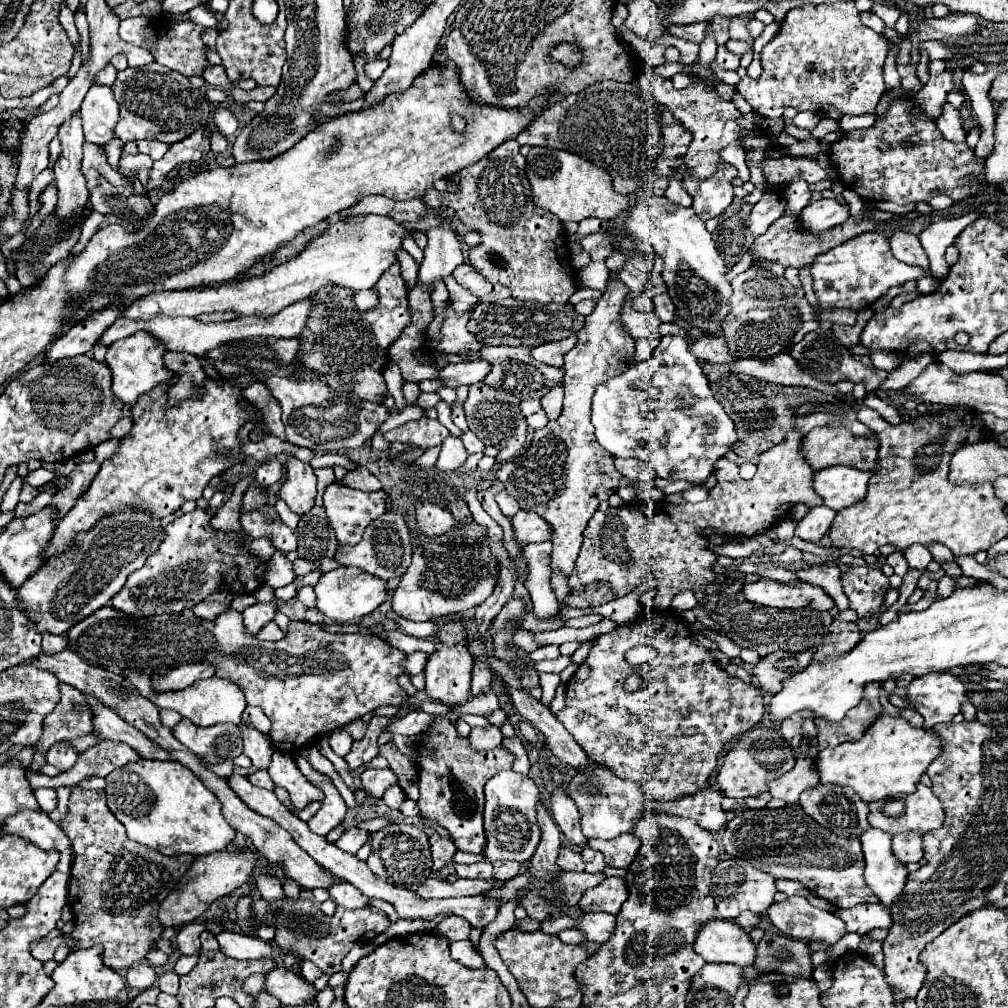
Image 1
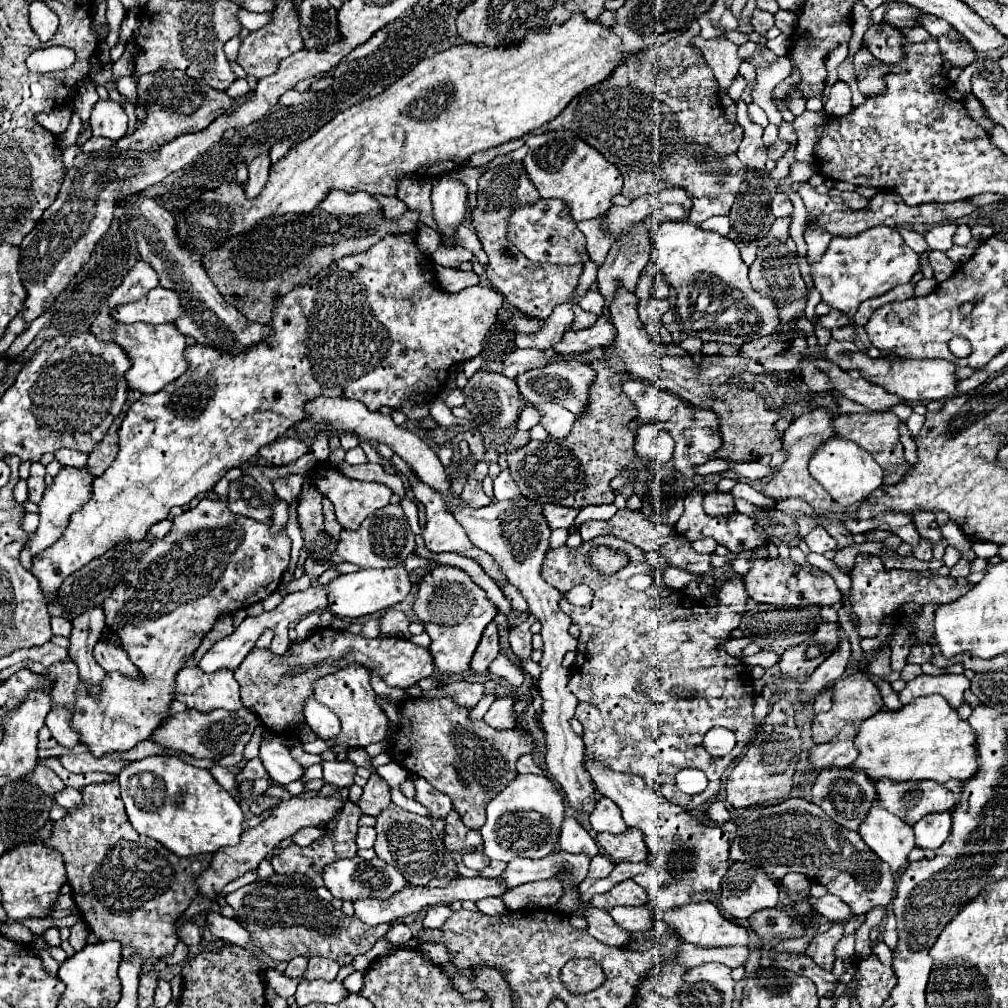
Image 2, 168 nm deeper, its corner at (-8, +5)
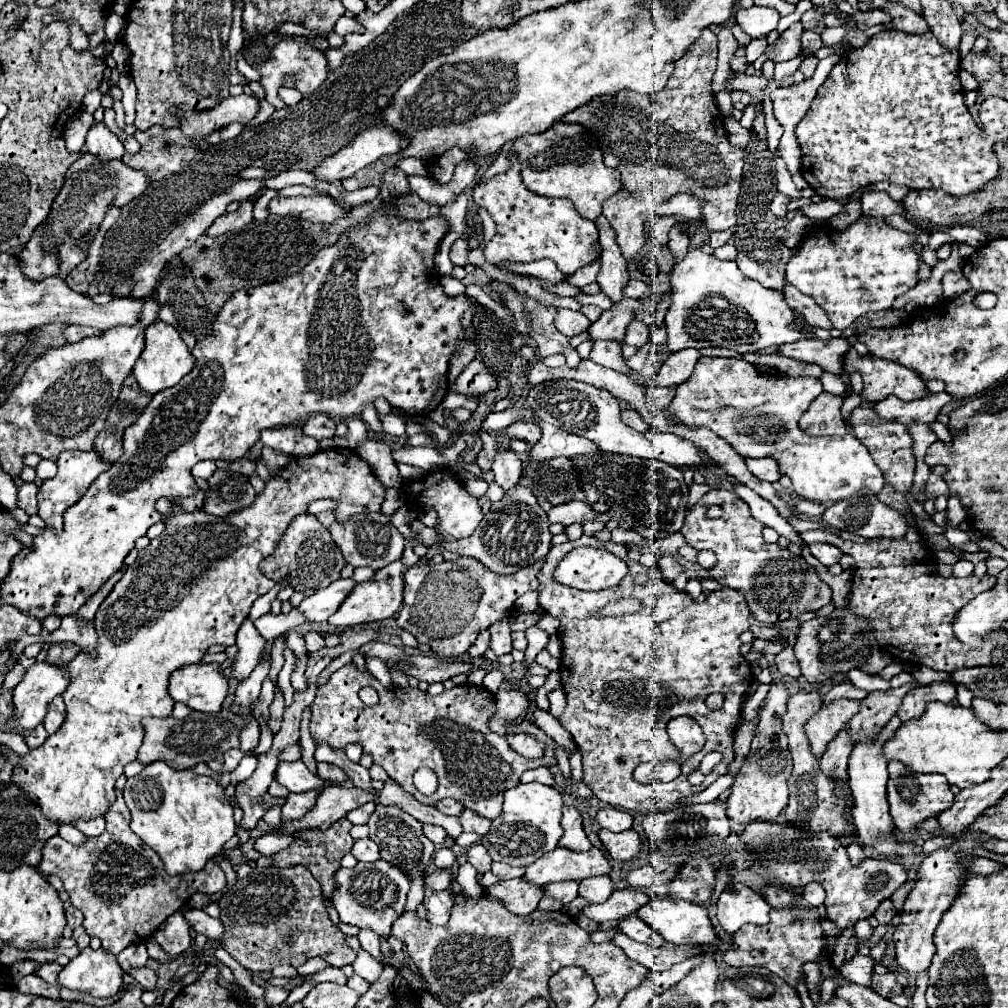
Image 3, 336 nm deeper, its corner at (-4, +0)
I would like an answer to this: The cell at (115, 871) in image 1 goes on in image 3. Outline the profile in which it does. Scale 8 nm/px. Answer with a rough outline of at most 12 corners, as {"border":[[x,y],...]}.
{"border":[[116,789],[106,831],[50,837],[38,865],[58,875],[84,929],[118,955],[226,887],[210,859],[168,875],[128,827]]}

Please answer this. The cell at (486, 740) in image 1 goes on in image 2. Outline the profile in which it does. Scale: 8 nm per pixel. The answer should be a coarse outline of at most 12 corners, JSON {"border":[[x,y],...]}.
{"border":[[496,698],[484,720],[498,730],[516,728],[512,698]]}

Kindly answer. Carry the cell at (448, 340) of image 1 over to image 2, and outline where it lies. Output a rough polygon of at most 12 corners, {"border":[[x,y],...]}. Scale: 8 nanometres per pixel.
{"border":[[418,228],[278,298],[242,354],[186,348],[32,558],[46,604],[318,396],[428,404],[502,308]]}

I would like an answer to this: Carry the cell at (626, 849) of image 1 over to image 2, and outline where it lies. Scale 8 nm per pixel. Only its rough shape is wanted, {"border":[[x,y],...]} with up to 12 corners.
{"border":[[638,828],[600,832],[596,842],[612,862],[642,862],[648,856]]}

